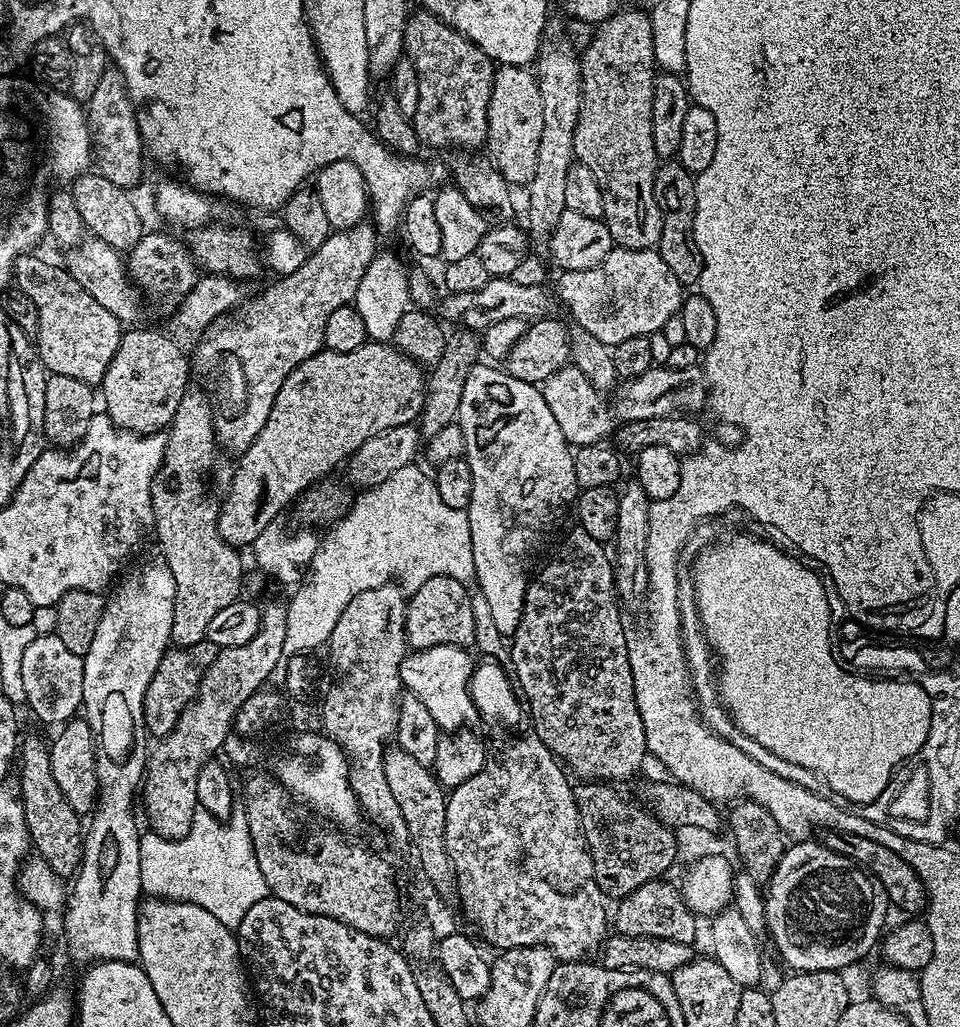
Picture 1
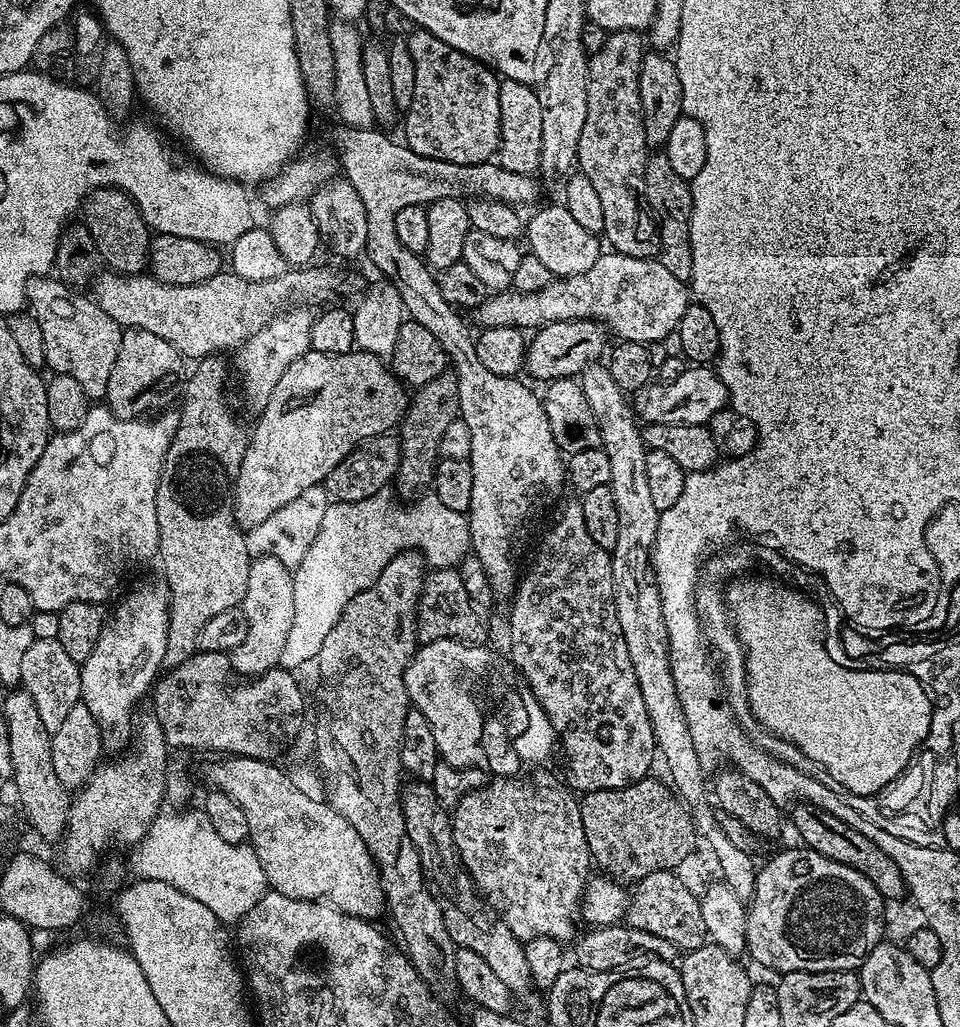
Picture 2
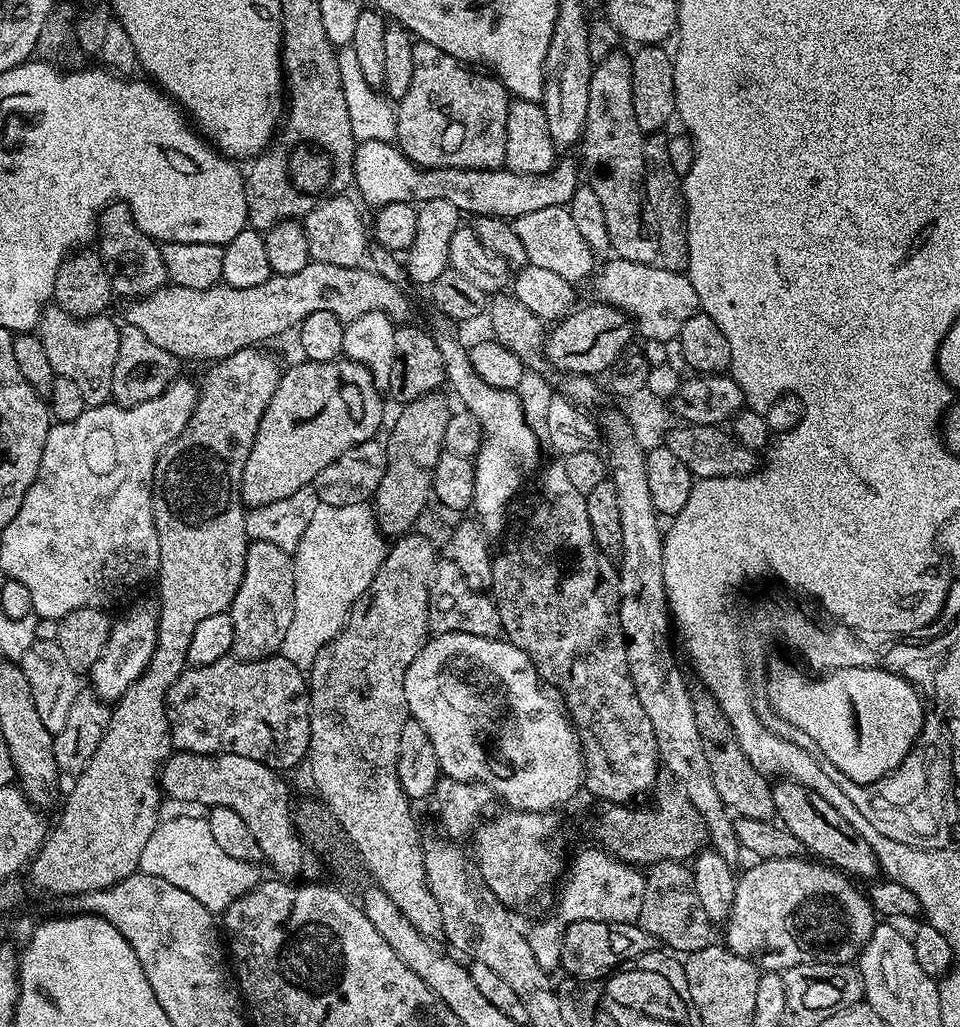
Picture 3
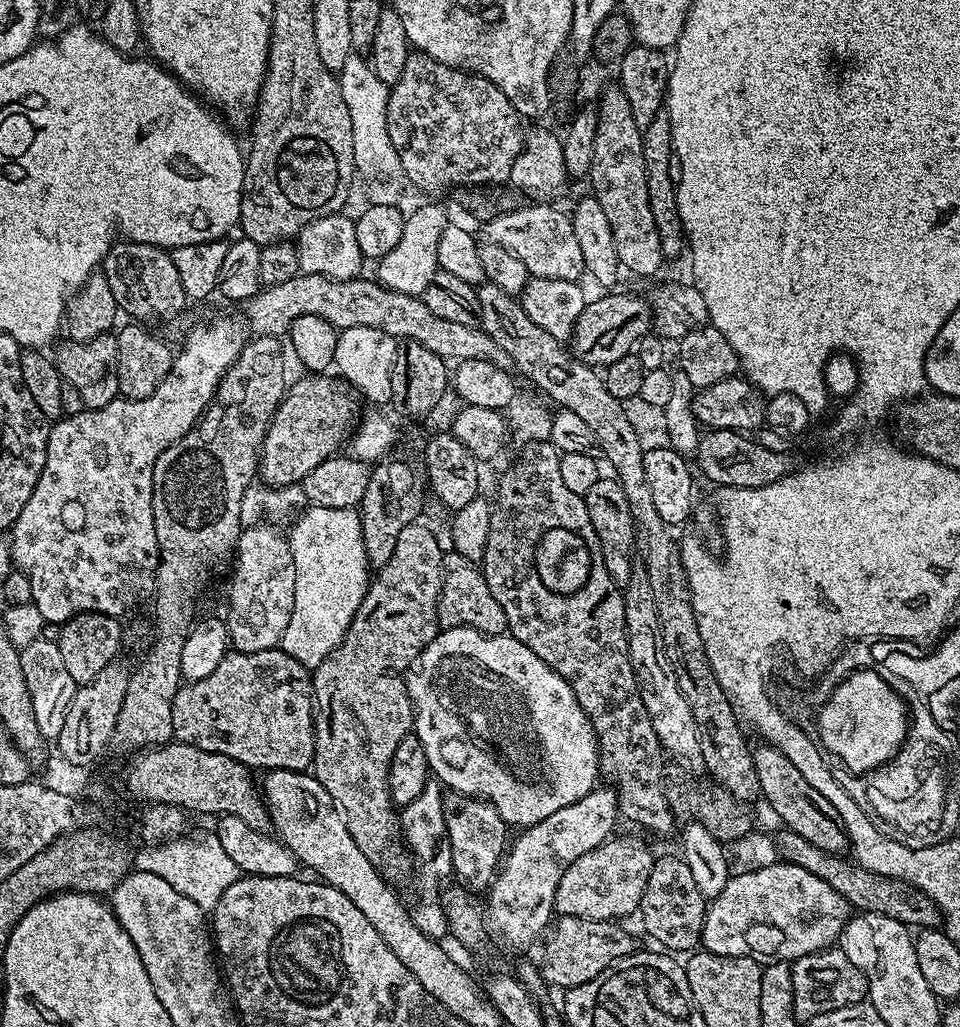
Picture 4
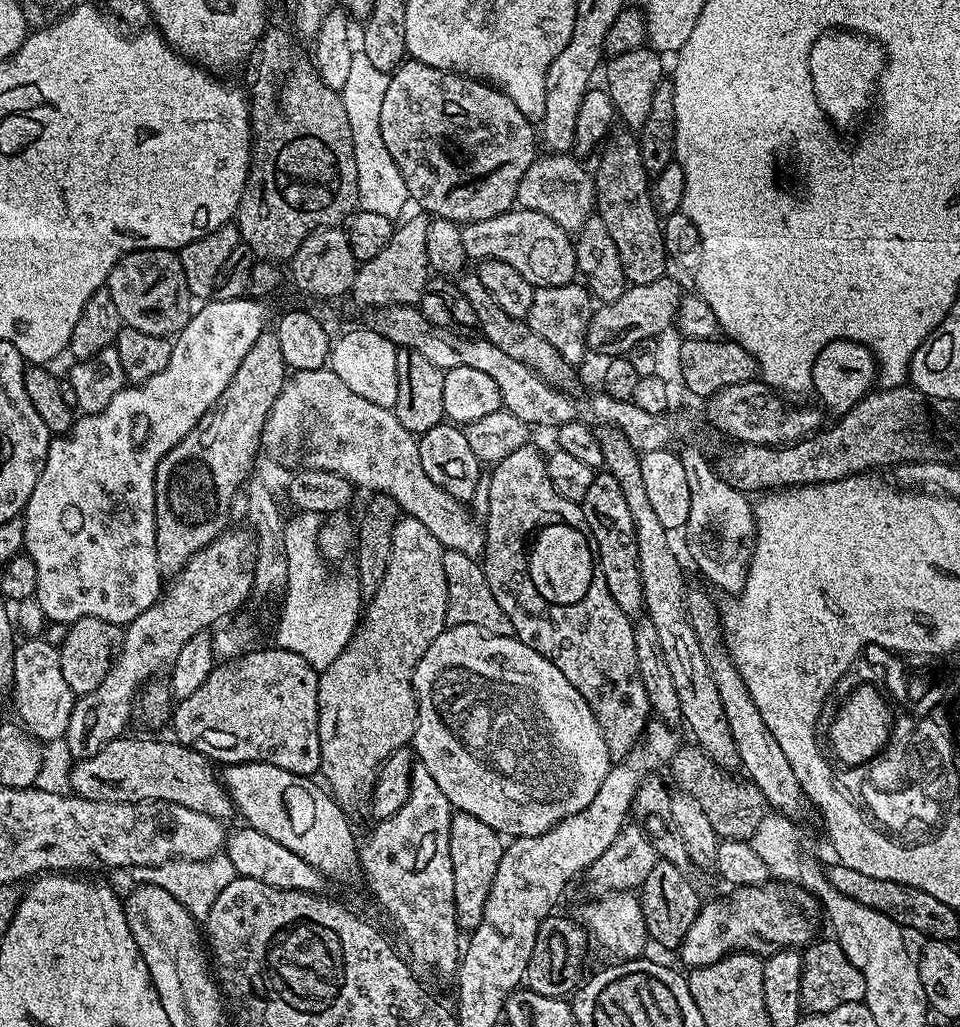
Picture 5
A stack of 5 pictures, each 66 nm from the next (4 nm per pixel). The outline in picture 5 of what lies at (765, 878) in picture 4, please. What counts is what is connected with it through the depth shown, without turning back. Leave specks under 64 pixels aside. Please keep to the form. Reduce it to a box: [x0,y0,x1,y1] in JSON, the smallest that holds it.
[678,884,813,969]

